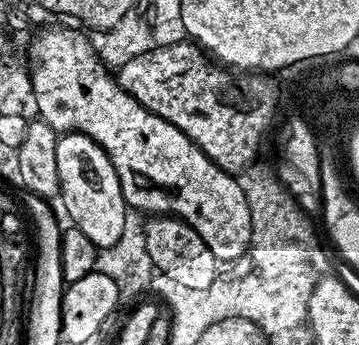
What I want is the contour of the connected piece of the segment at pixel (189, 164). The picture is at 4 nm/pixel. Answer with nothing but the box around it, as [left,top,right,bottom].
[28,27,252,261]

